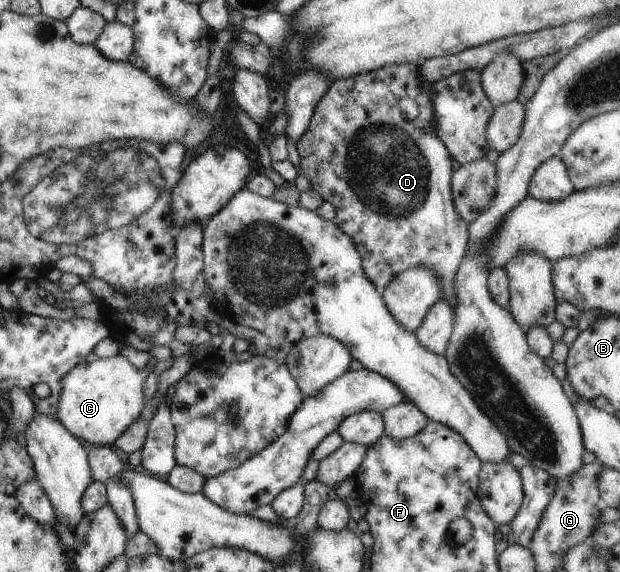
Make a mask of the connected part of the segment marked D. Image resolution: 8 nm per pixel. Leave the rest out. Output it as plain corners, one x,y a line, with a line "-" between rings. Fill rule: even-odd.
402,63
395,65
383,65
381,69
369,71
369,73
361,73
361,75
353,75
353,77
345,77
345,79
337,79
329,84
329,87
324,91
321,99
317,102
313,115
309,120
307,129
301,135
299,143
296,145
296,151
299,156
299,167
297,171
307,179
310,183
310,188
321,197
323,201
331,203
335,211
335,216
332,222
339,228
355,245
359,257
361,257
361,267
365,277
378,289
382,290
388,283
399,273
403,273
409,267
417,267
417,265
425,265
429,269
435,271
435,275
439,277
439,285
441,285
441,295
439,299
445,299
453,309
455,309
455,291
453,290
453,277
459,262
463,259
465,253
465,245
467,245
467,230
468,224
465,223
457,215
455,211
451,190
450,190
450,177
451,177
451,163
452,157
445,149
445,146
435,133
435,117
433,117
433,107
431,107
431,85
427,83
419,71
417,71
417,63
-
402,97
412,99
419,109
419,114
411,121
403,119
397,102

